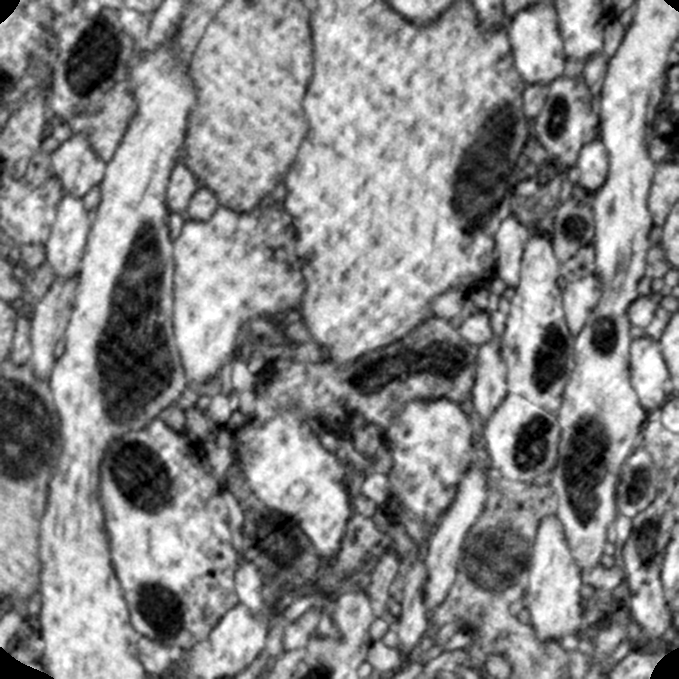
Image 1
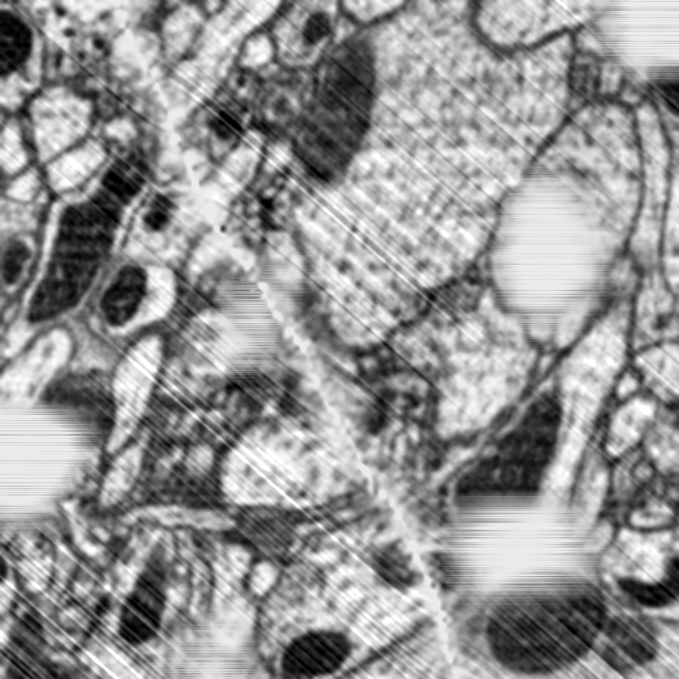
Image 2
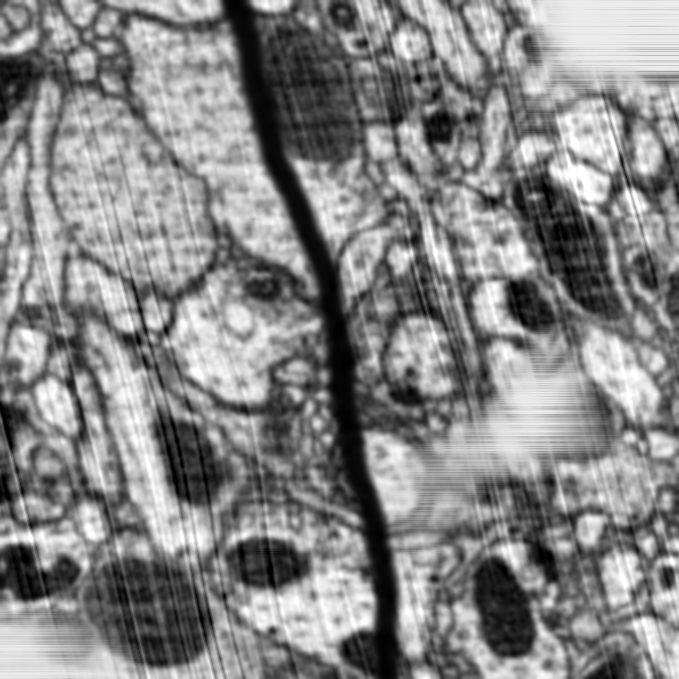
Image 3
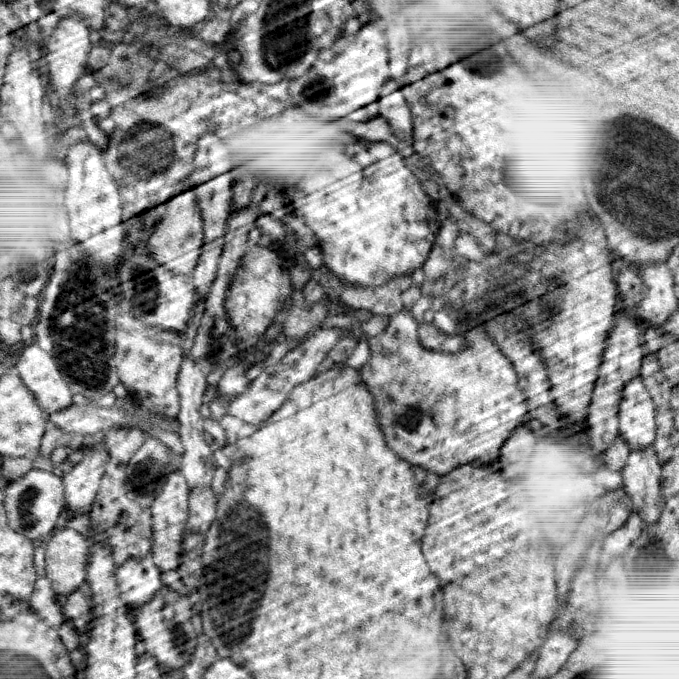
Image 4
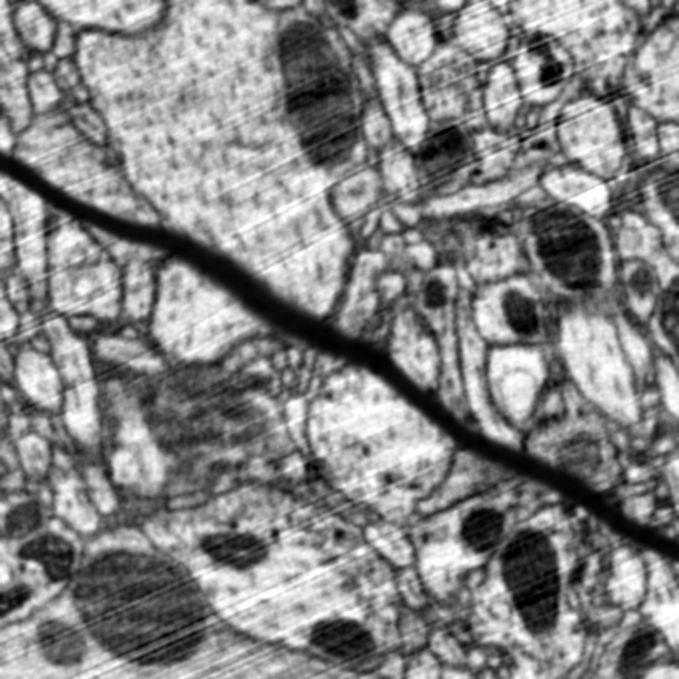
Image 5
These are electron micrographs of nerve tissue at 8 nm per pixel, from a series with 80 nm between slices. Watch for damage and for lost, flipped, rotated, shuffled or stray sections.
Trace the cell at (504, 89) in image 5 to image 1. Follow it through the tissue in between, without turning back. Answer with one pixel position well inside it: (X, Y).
(580, 299)

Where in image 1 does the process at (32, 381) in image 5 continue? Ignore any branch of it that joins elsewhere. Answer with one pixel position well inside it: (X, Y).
(64, 248)

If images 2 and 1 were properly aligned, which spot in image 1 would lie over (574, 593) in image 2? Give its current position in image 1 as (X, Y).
(6, 388)

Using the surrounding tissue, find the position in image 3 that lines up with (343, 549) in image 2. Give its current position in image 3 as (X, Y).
(360, 551)

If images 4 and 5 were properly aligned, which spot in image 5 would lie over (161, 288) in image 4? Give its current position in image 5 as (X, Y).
(512, 328)

